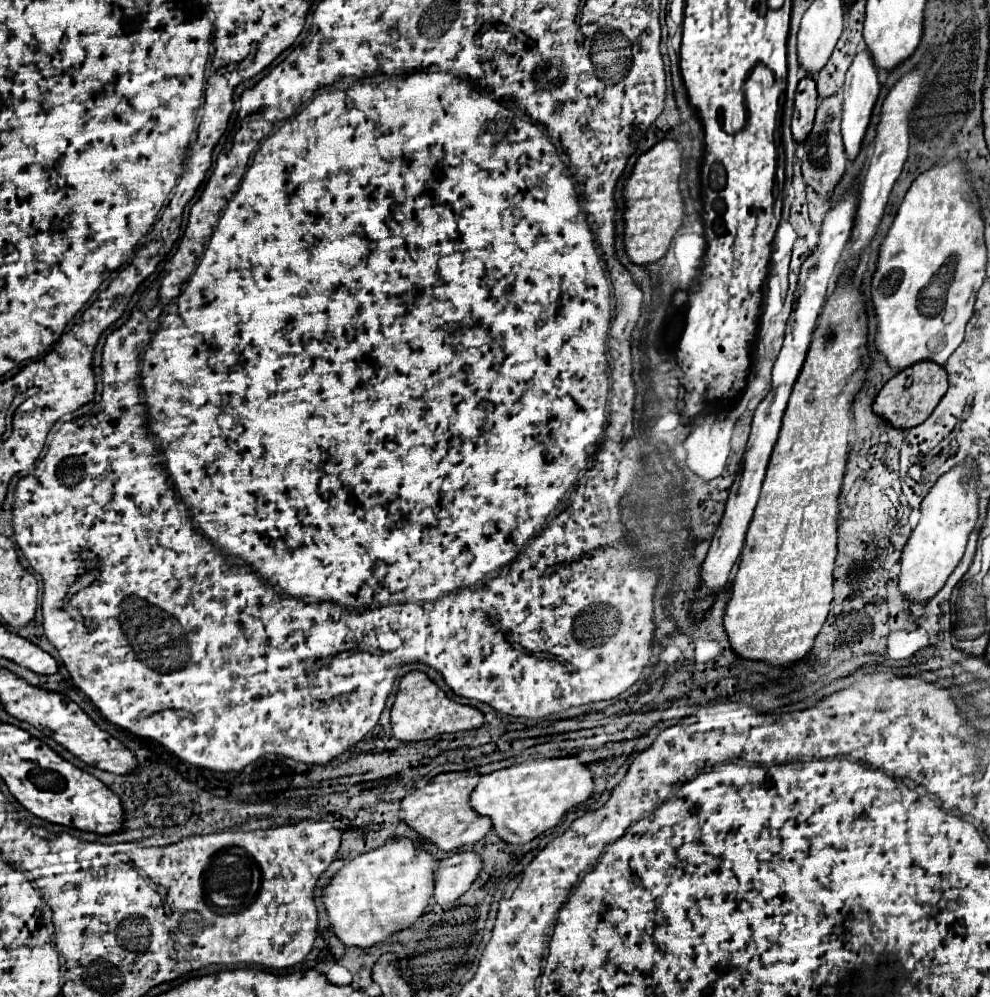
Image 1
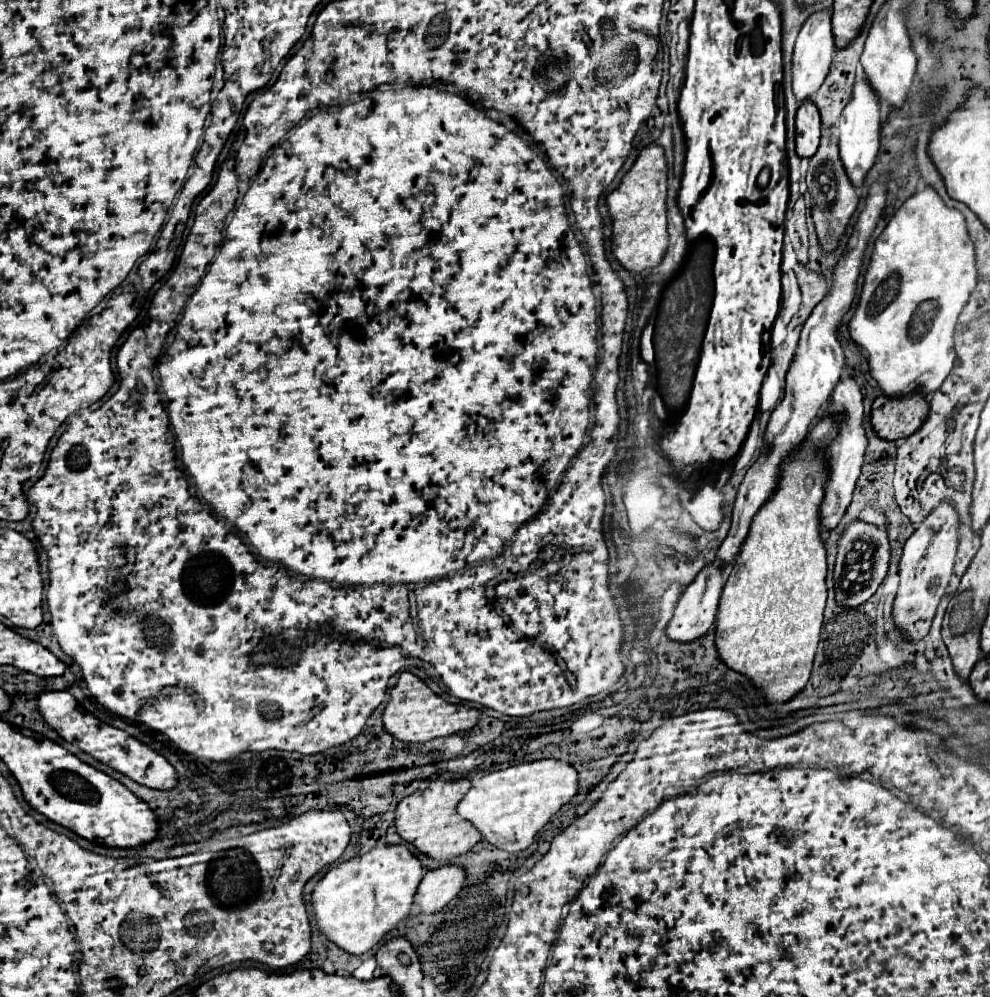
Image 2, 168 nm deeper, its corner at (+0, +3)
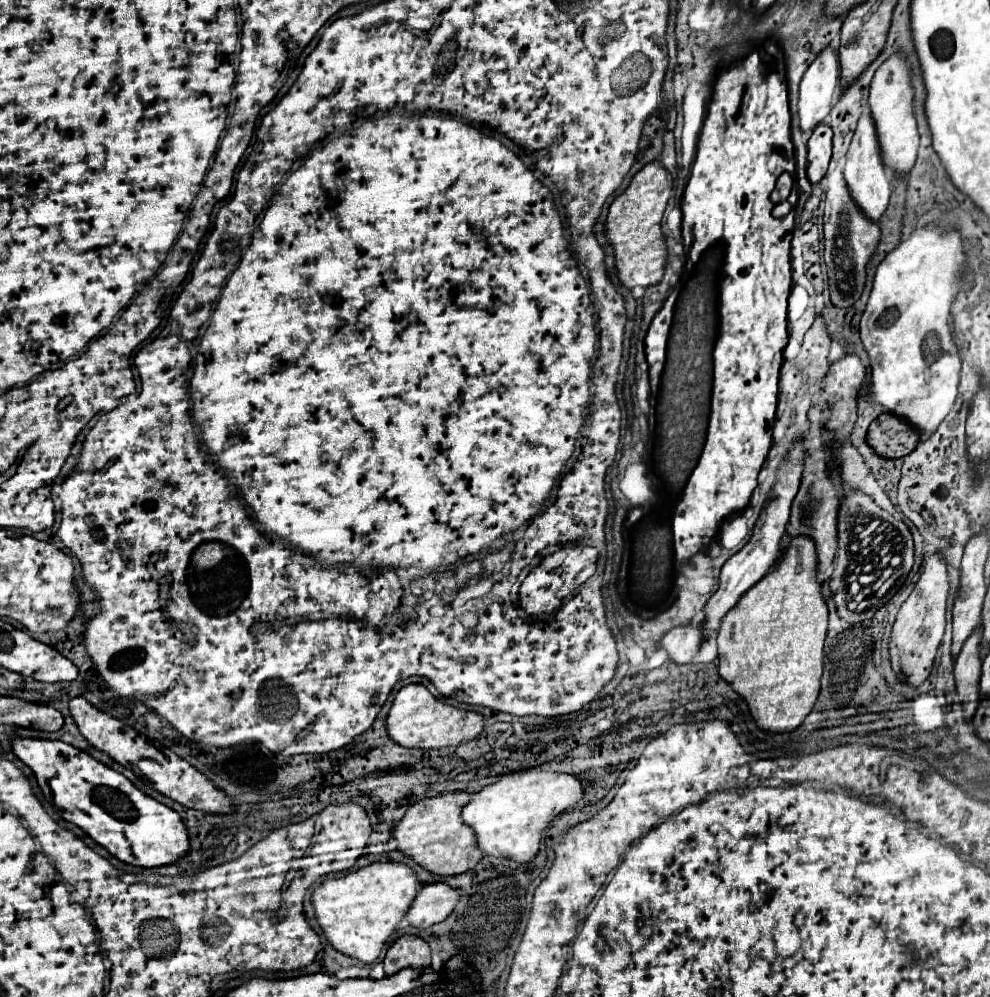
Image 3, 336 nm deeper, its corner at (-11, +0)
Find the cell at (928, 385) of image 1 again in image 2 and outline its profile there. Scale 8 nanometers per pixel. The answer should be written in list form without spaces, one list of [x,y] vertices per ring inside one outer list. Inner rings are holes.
[[[920,394],[874,400],[874,418],[870,418],[874,432],[884,440],[900,440],[912,436],[928,416],[928,402]]]

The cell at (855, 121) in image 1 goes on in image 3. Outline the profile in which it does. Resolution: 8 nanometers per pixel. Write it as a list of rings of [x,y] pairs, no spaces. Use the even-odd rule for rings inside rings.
[[[863,113],[859,123],[857,123],[851,147],[847,151],[845,181],[847,181],[847,187],[849,187],[855,203],[859,205],[859,209],[869,219],[877,221],[883,215],[883,211],[887,209],[891,187],[889,187],[889,179],[885,175],[885,165],[881,159],[881,147],[879,147],[879,139],[877,139],[877,131],[875,131],[875,123],[873,123],[871,113]]]

